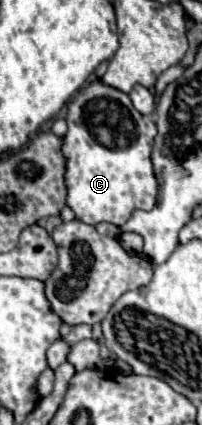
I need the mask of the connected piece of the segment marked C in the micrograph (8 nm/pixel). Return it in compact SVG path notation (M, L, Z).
M96 80L82 88L68 104L66 124L68 132L62 138L60 152L66 158L66 206L72 208L76 220L90 226L96 226L100 222L112 222L116 226L122 226L130 218L132 210L150 210L150 206L154 206L158 196L158 184L154 182L154 172L150 170L150 146L156 134L156 126L150 116L140 114L132 106L128 94L104 84L102 80Z

